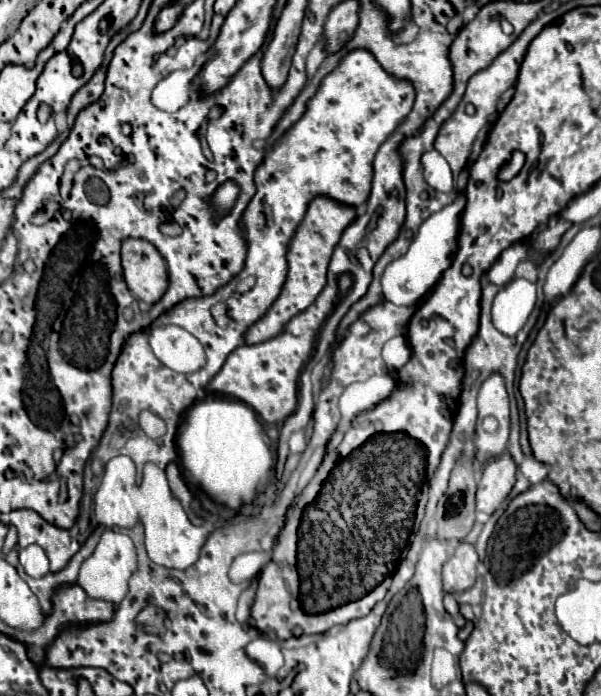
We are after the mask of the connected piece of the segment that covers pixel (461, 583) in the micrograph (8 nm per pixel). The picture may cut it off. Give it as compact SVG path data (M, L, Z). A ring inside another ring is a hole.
M459 542L455 554L443 564L443 590L449 594L469 590L477 578L477 562L479 556L475 552L475 546Z

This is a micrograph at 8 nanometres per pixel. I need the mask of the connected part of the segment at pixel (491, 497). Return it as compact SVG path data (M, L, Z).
M505 452L503 456L499 456L499 460L495 460L495 464L487 464L487 468L481 474L475 496L477 512L485 512L491 516L505 502L513 484L515 484L515 462L511 454Z

